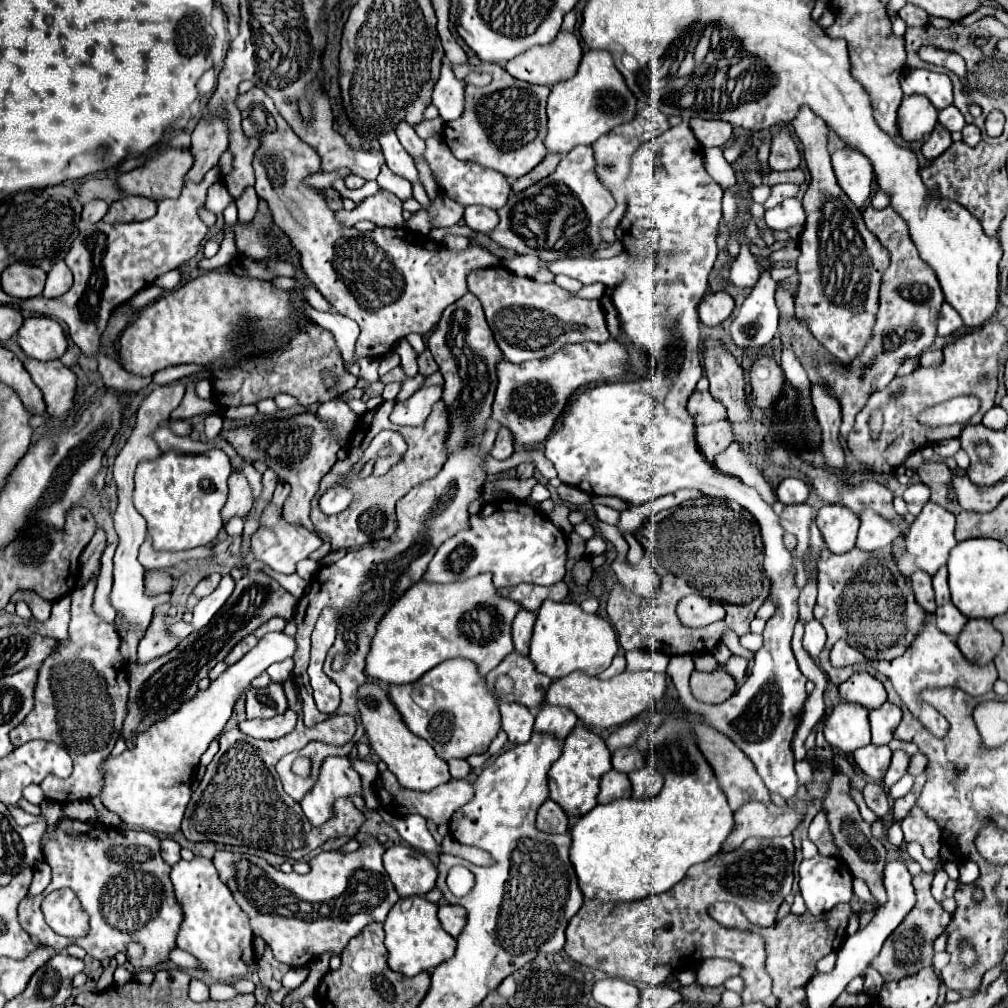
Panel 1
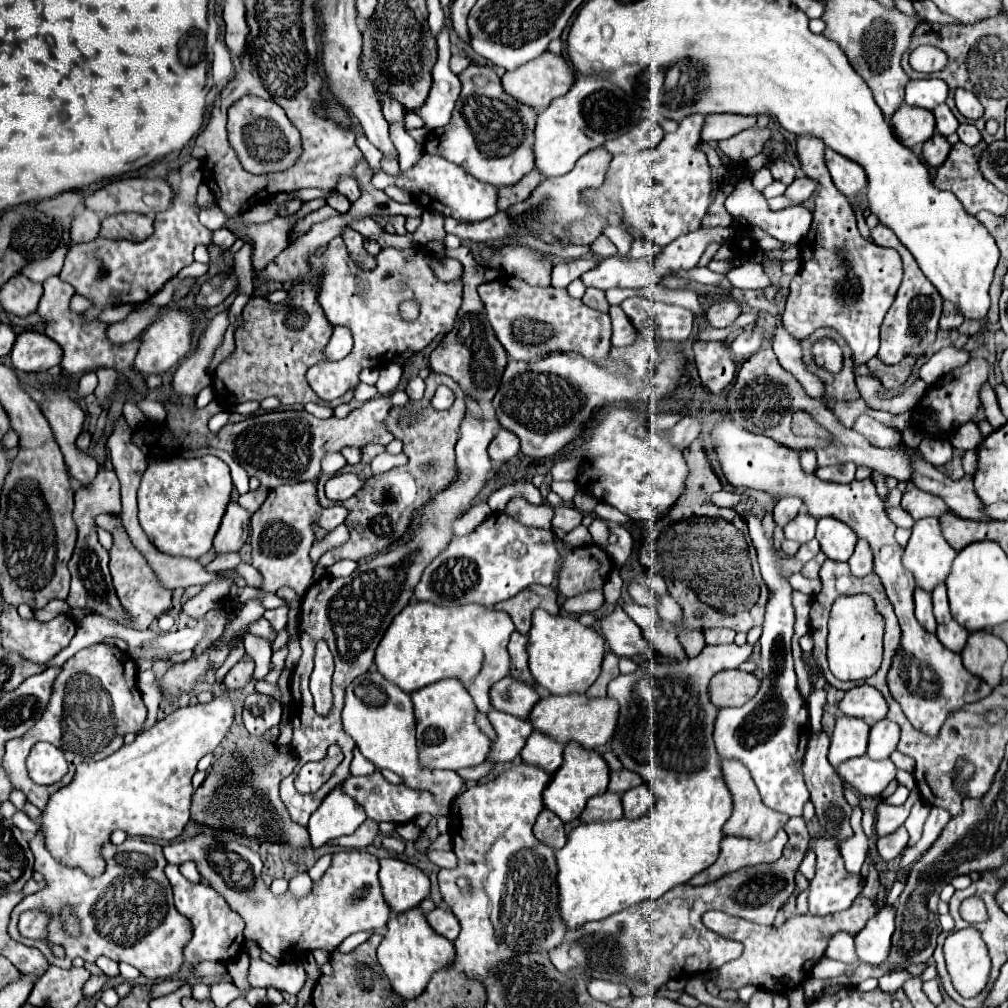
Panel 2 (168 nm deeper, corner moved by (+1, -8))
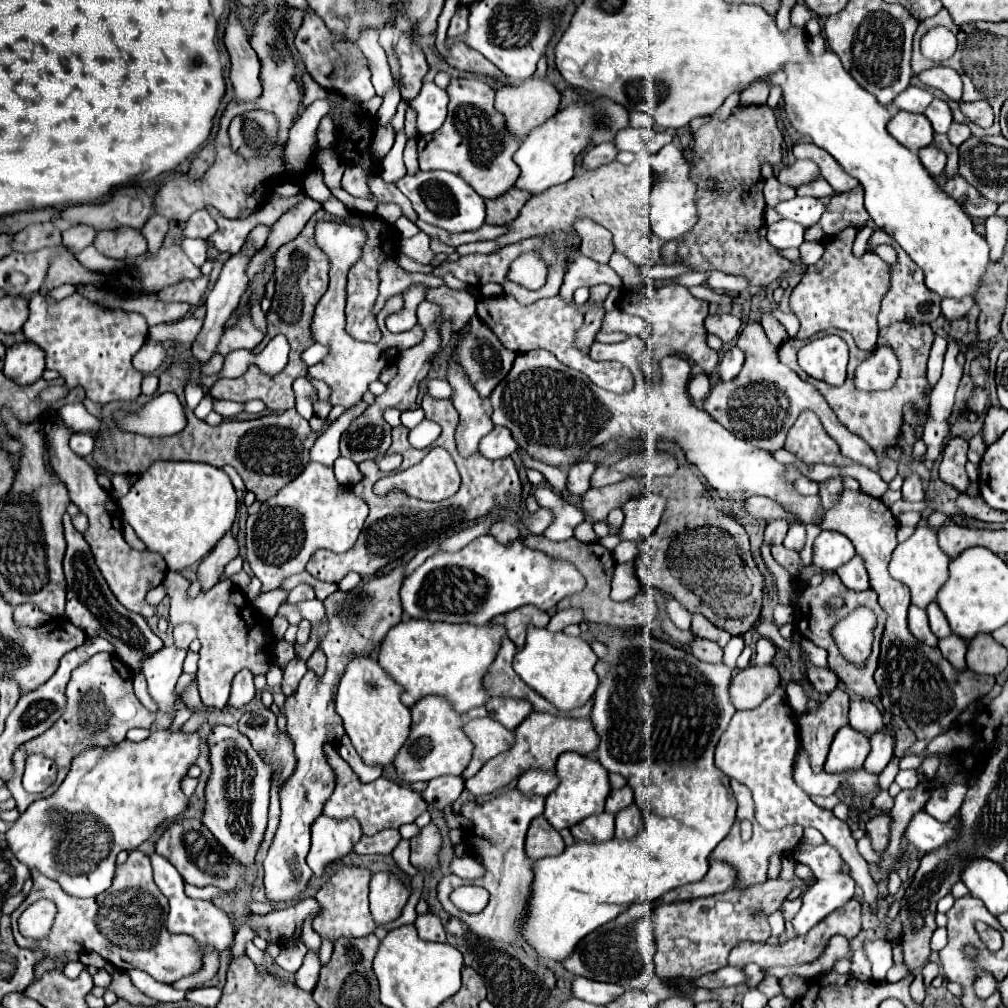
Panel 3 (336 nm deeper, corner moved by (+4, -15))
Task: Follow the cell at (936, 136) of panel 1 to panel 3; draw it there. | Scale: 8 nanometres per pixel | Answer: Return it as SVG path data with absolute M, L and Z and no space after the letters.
M927 146L927 148L923 148L923 150L919 150L919 158L921 158L921 164L929 170L929 174L933 174L933 176L939 176L939 174L943 174L943 170L945 170L945 154L937 148L937 146Z

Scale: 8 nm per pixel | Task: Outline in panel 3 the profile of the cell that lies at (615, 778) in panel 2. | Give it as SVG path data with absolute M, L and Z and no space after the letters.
M623 786L619 790L611 790L611 794L607 796L607 802L605 802L605 810L611 812L611 814L617 814L621 808L629 806L633 802L635 794L631 792L629 786Z

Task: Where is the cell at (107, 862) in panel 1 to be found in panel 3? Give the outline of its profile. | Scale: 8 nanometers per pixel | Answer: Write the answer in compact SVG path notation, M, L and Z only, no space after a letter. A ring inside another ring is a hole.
M133 850L129 852L127 862L117 866L109 890L87 900L69 896L67 892L61 890L61 886L55 880L43 876L41 872L33 872L33 890L23 900L23 904L11 914L11 930L15 944L33 952L43 950L47 960L59 960L65 954L71 952L83 954L87 950L87 952L97 952L117 970L125 972L137 968L153 976L157 982L173 984L179 978L189 976L201 968L201 954L191 936L167 932L167 914L169 914L169 904L167 898L157 888L157 884L153 882L153 868L149 862L149 854L141 850ZM39 898L51 898L57 904L55 924L49 932L49 938L41 942L23 938L17 930L17 918L21 916L21 912Z

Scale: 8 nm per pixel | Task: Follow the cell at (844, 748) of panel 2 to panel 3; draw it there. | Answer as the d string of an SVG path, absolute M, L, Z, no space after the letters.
M843 726L831 744L825 772L845 772L863 768L863 762L869 754L869 738L851 726Z

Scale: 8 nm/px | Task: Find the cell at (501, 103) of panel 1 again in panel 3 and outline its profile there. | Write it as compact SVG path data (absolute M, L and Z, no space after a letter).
M453 78L447 92L451 98L447 120L419 152L419 168L453 172L483 198L505 194L519 178L519 166L515 164L513 154L521 142L507 132L503 114L495 112L495 90L479 78Z

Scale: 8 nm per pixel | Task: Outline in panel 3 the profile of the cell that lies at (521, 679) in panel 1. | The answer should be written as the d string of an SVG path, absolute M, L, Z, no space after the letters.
M491 698L487 704L487 712L489 718L501 722L505 728L515 730L531 712L531 704L527 700L519 700L519 698Z

